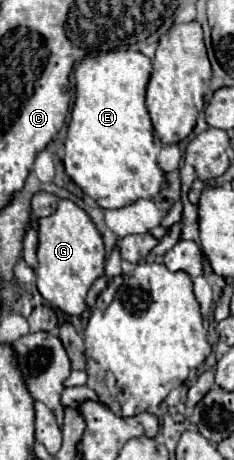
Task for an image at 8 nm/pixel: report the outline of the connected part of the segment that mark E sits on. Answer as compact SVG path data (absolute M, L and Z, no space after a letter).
M132 49L86 57L75 68L76 101L64 143L64 167L68 177L102 209L120 209L138 199L152 199L164 183L164 173L156 165L162 145L154 137L144 105L150 73L150 59Z

